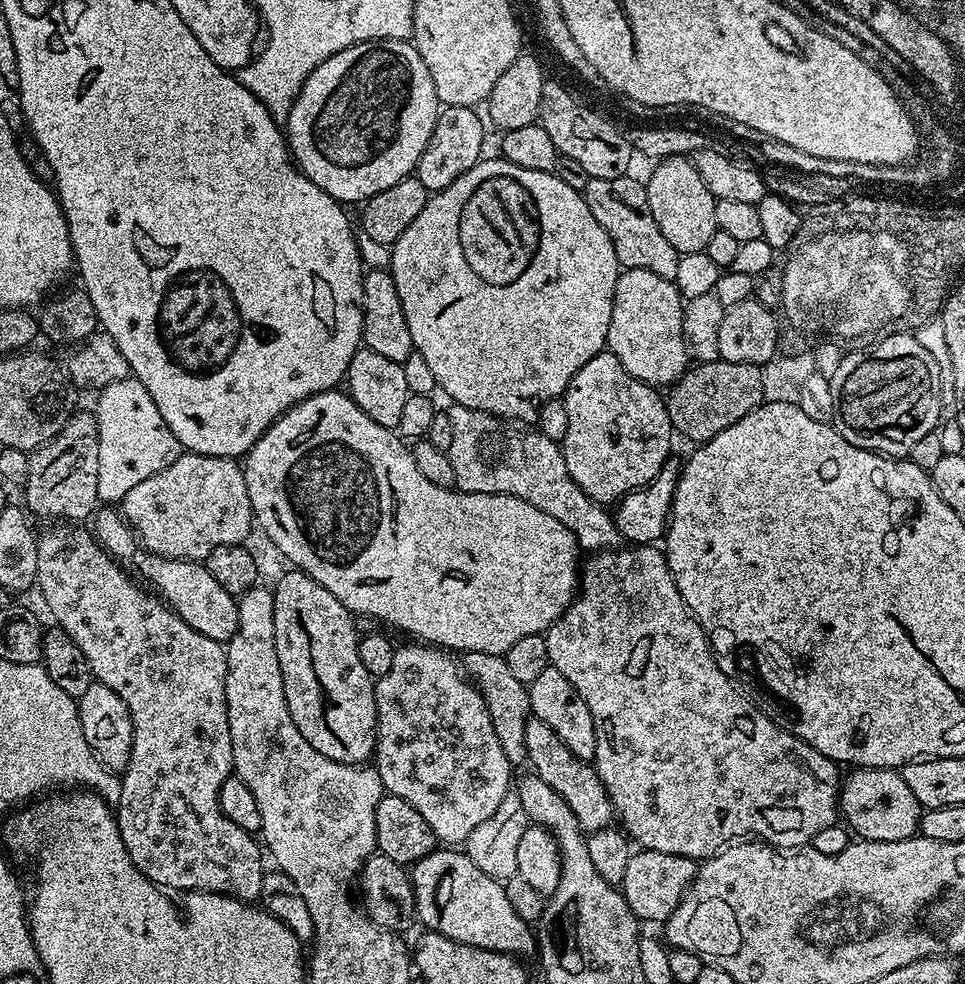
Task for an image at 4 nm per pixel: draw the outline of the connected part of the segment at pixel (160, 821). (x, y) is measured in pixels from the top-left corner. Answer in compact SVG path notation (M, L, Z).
M56 522L45 532L41 531L38 536L38 574L36 575L36 588L40 596L44 599L44 604L48 607L48 612L53 616L55 627L62 629L82 650L82 655L86 657L86 662L90 666L95 683L102 686L110 686L122 702L126 702L126 710L130 710L132 719L132 749L130 750L130 762L124 767L120 776L120 785L122 794L120 803L115 809L114 815L116 825L122 834L122 842L138 870L150 878L156 887L165 890L172 888L181 888L181 893L190 892L220 892L224 896L232 896L236 900L245 902L256 902L260 899L262 890L262 878L266 871L265 853L258 843L257 837L251 832L242 830L242 826L230 822L226 814L222 812L220 805L220 791L222 782L233 775L232 767L232 743L230 742L230 722L228 721L228 707L226 706L226 674L228 673L228 654L225 645L214 638L206 638L206 634L198 634L194 626L186 626L177 612L172 611L159 596L151 591L143 592L139 588L141 585L135 579L131 580L123 572L121 565L113 557L109 556L108 551L100 545L91 531L88 532L84 526L77 526L72 522Z

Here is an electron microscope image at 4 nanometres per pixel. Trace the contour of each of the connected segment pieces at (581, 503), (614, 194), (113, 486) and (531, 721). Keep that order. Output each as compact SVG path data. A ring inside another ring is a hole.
M452 404L447 413L454 426L454 439L450 442L447 454L454 466L454 478L459 491L474 494L506 494L522 498L530 502L530 506L538 506L538 510L550 514L550 518L558 518L558 522L562 522L562 526L566 526L566 530L574 534L581 549L589 553L596 554L601 550L621 547L622 537L620 531L616 529L613 513L607 507L595 504L581 490L578 482L570 478L570 470L566 470L563 447L557 441L546 438L538 430L523 432L520 429L523 427L513 426L509 421L501 420L499 416L482 410L470 410L461 404Z
M634 176L591 178L582 193L584 201L590 206L590 214L598 218L598 226L606 230L621 269L650 270L650 274L658 274L658 278L675 281L676 275L682 272L682 253L674 250L662 230L658 230L658 222L654 222L654 214L650 214L648 189Z
M134 378L110 382L99 389L94 407L98 426L98 494L97 501L119 502L125 494L134 490L138 482L146 482L150 474L166 470L170 462L182 455L178 438L166 426L166 418L158 414L150 390Z
M529 715L526 722L526 754L527 763L532 764L531 771L542 778L546 786L553 788L566 802L566 806L570 806L570 810L574 810L574 818L578 818L585 833L601 832L613 823L614 809L595 767L589 761L579 760L577 756L570 754L566 742L558 738L554 729L533 715Z

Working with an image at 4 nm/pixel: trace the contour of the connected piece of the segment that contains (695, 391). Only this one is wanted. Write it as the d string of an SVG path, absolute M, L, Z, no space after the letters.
M701 361L693 365L666 392L665 404L673 431L701 444L726 430L763 403L762 369L757 364Z

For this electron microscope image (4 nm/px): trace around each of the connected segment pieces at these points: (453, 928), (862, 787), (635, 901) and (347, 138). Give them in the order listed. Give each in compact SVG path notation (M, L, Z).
M448 846L437 847L436 851L426 854L417 864L411 865L410 879L414 898L416 899L415 919L424 923L423 927L430 932L437 932L446 938L454 938L463 944L475 948L485 948L491 952L502 952L513 958L525 958L537 951L533 929L510 906L510 898L506 898L504 885L499 880L490 878L470 862L467 851L453 850Z
M856 768L849 772L840 786L840 816L859 839L898 842L917 835L922 809L897 769Z
M649 848L636 850L632 853L626 866L626 874L618 887L624 893L626 906L630 906L637 920L666 922L674 914L674 910L680 905L680 899L695 880L697 867L697 861L685 856L662 854Z
M408 40L358 42L338 54L326 58L326 62L322 62L306 78L298 98L292 103L292 109L286 121L286 139L296 167L306 174L306 178L310 178L310 182L314 182L314 186L326 190L326 194L330 194L345 206L356 203L359 205L361 202L369 200L374 194L382 194L382 190L390 190L390 186L409 179L415 173L416 163L422 158L428 143L432 141L434 126L438 122L441 111L442 105L434 90L434 78L430 78L430 70L426 66L426 62L422 62L415 44Z

